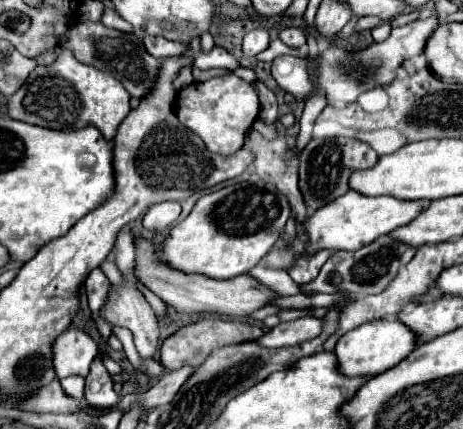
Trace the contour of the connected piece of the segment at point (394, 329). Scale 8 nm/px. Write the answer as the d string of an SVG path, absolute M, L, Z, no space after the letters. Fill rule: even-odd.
M377 319L345 333L335 347L335 353L339 357L341 373L353 377L353 375L379 375L397 365L399 361L403 361L415 347L417 347L417 333L413 333L401 321Z

